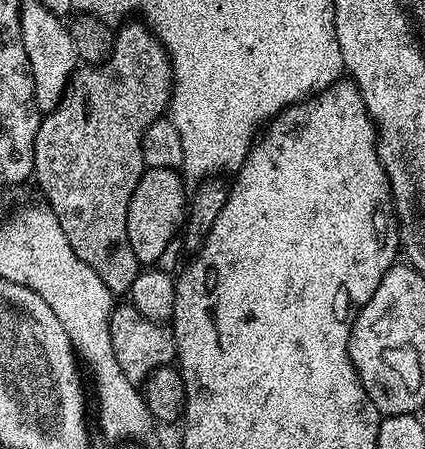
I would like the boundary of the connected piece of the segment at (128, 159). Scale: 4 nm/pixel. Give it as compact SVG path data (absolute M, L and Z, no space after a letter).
M137 19L130 20L125 24L120 26L122 29L116 30L113 38L113 50L107 60L102 61L99 65L82 64L74 72L69 87L65 91L65 96L61 98L57 108L42 116L41 125L37 129L33 144L33 177L35 182L37 181L38 187L41 188L42 195L46 197L42 198L47 202L55 219L59 219L59 227L63 227L63 235L67 235L67 243L71 243L71 251L75 251L75 255L79 255L79 259L83 259L83 263L87 263L87 267L91 267L91 271L95 271L95 275L99 275L99 279L103 279L105 286L115 295L128 294L131 283L135 283L135 279L143 271L143 266L137 260L135 251L131 251L131 239L127 239L127 207L131 203L131 195L135 195L135 187L139 183L139 179L145 174L147 168L141 146L143 131L147 131L147 127L151 127L151 123L162 120L166 116L175 84L169 52L161 46L161 42L158 41L153 31Z

